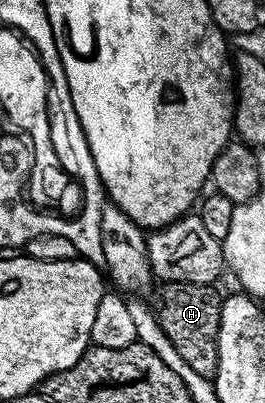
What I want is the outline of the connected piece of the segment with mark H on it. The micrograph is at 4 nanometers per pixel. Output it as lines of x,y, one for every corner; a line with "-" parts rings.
164,283
159,292
159,308
157,306
157,317
161,330
168,336
181,358
189,364
190,369
208,378
214,377
217,370
217,334
221,322
221,306
223,300
214,291
210,284
169,284

